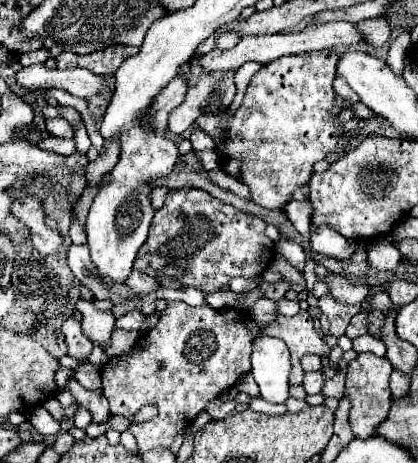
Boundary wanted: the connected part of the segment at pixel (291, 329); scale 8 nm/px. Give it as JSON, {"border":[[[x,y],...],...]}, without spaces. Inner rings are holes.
{"border":[[[299,312],[293,318],[287,316],[279,316],[275,324],[271,324],[267,328],[267,334],[275,334],[279,336],[291,350],[291,362],[293,362],[293,370],[291,370],[291,384],[301,384],[303,382],[303,368],[301,368],[301,356],[305,354],[319,354],[319,356],[327,356],[329,354],[329,346],[321,340],[321,336],[315,332],[313,326],[313,318],[307,312]]]}

